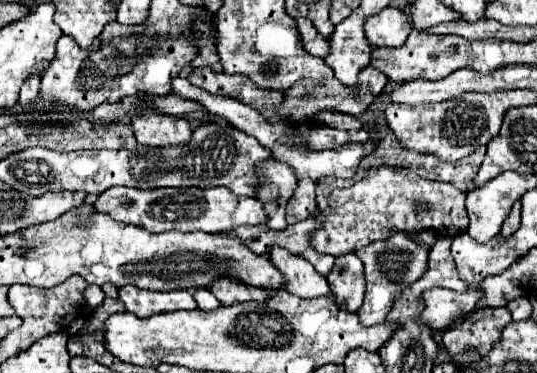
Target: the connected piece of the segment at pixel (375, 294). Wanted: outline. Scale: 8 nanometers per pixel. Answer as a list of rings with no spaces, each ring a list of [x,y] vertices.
[[[392,233],[392,237],[388,241],[370,243],[366,247],[358,249],[356,255],[364,263],[366,281],[368,281],[364,303],[356,313],[358,313],[362,325],[372,327],[372,325],[378,325],[380,321],[386,319],[396,295],[422,277],[422,273],[426,271],[426,265],[428,265],[428,249],[414,243],[408,237],[408,233]]]

